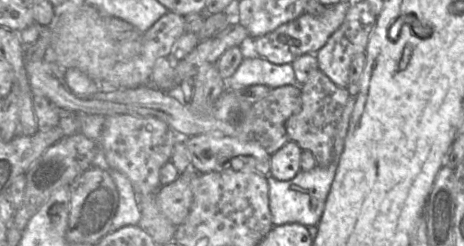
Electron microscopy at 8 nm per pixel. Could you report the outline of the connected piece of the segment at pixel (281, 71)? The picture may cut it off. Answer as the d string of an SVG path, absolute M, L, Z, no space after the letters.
M244 57L234 74L224 80L225 89L238 90L263 84L271 89L299 85L291 64L274 64L263 57Z

